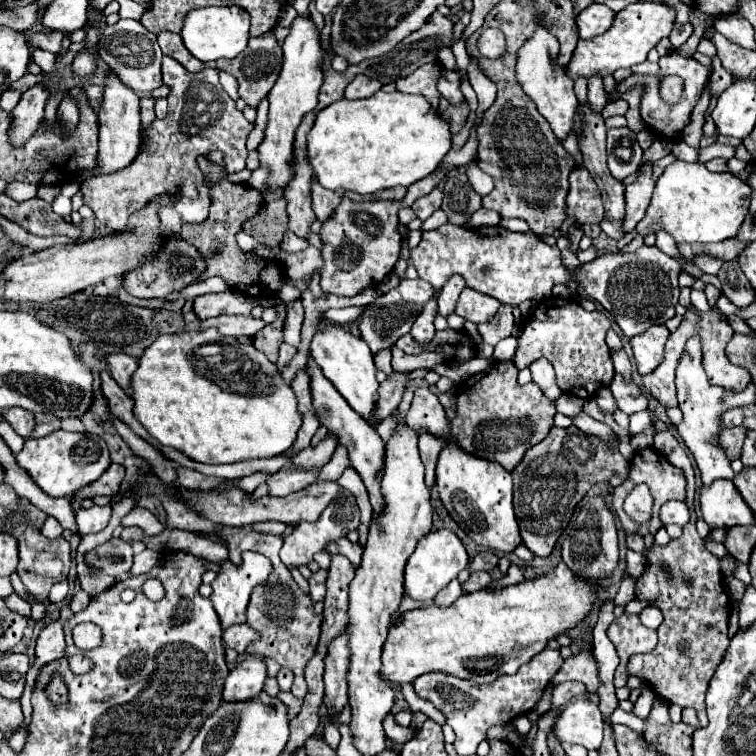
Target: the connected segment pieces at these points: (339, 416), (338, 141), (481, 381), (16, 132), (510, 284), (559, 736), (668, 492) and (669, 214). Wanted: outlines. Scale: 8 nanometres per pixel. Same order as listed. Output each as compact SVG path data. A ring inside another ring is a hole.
M313 357L307 359L307 375L311 379L311 399L313 399L313 409L317 413L317 419L323 427L327 427L327 431L337 439L339 445L347 447L349 451L349 461L355 467L355 471L361 475L367 491L369 491L369 501L373 505L373 509L381 509L381 493L379 493L379 471L383 469L383 455L385 455L385 447L381 437L377 435L375 429L371 429L371 425L367 425L367 421L363 421L349 405L347 401L343 401L343 397L339 397L339 393L335 393L335 387L331 385L331 381L327 381L327 377L323 377L319 365L315 363Z
M379 91L369 99L339 99L331 107L325 107L317 113L315 125L307 135L307 159L321 187L337 191L353 191L361 195L371 195L381 189L395 185L411 185L427 175L431 175L445 153L451 149L449 125L441 121L425 97L405 95L399 91L385 93Z
M513 361L493 363L459 385L457 417L451 421L451 433L453 441L457 441L465 451L497 461L507 467L507 471L513 471L523 453L547 437L553 427L553 415L553 401L547 399L535 383L523 387L517 383L517 367ZM509 423L519 423L523 427Z
M43 83L33 85L21 95L19 105L11 113L13 121L9 127L9 135L13 147L23 147L37 133L43 121L45 103L47 103L47 89Z
M445 223L439 229L423 231L419 247L411 249L409 263L417 269L421 279L435 287L435 291L439 291L449 277L461 275L469 289L513 307L527 299L543 301L551 297L551 289L555 285L567 285L571 281L571 271L563 265L557 247L549 247L533 237L533 233L513 233L499 225L465 229Z
M573 699L553 727L553 737L561 743L599 749L603 741L603 717L597 705L587 699Z
M643 447L643 449L639 449L635 455L633 455L633 459L631 459L631 463L629 463L629 477L619 485L619 487L615 487L615 491L613 491L613 509L615 509L615 513L619 515L619 519L621 519L621 525L623 525L623 529L625 529L625 533L627 535L635 535L635 533L639 533L639 535L649 535L649 533L657 533L659 529L661 529L661 519L659 519L659 509L661 509L661 505L663 503L667 503L667 501L671 501L671 499L685 499L687 497L687 479L685 479L685 473L679 469L679 467L675 467L675 465L671 465L659 451L655 451L653 447ZM639 483L645 483L649 489L651 489L651 493L653 493L653 497L655 497L655 505L653 505L653 517L651 517L651 521L647 523L647 525L639 525L637 527L637 523L633 523L627 515L625 515L625 511L623 511L623 501L625 501L625 497L627 497L627 493L635 487L635 485L639 485Z
M675 161L665 167L655 183L653 199L645 219L637 225L641 235L665 231L677 243L715 243L735 237L751 203L751 187L739 177L725 173L711 173L703 163Z

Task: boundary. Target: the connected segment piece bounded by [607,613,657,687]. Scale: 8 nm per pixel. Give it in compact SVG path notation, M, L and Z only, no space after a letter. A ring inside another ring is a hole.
M621 615L607 629L609 639L615 643L619 651L619 667L617 667L617 687L623 687L627 681L627 661L635 653L649 653L657 645L657 631L641 625L637 615Z

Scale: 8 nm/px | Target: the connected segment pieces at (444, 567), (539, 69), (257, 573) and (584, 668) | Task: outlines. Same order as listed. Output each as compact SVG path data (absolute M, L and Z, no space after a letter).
M441 529L441 531L431 531L427 537L423 537L423 541L417 545L417 549L411 553L407 565L405 565L405 593L413 599L413 601L421 601L421 603L433 603L435 595L451 581L459 575L461 569L467 567L467 551L463 547L463 543L459 541L459 537L449 531L449 529Z
M539 27L537 33L519 49L517 77L523 91L535 101L539 113L549 121L553 133L563 141L569 133L573 133L577 97L573 91L573 81L565 75L565 69L557 67L557 53L559 53L557 39L547 29Z
M245 551L243 561L239 565L233 563L231 559L219 563L217 579L211 583L211 587L213 587L211 601L213 601L213 607L219 615L219 619L221 619L223 629L227 629L235 623L245 623L245 607L249 603L251 591L255 589L255 585L267 585L271 571L273 571L271 561L265 555L259 555L259 553L253 553L253 551Z
M591 629L585 631L585 643L587 643L585 651L565 659L563 667L557 671L557 675L551 681L553 687L557 687L559 683L565 683L565 681L581 681L587 685L589 693L599 691L599 687L603 683L599 679L599 663L593 657L593 633L591 633Z

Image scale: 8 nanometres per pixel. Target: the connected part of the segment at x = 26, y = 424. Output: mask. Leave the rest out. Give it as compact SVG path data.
M9 407L9 409L3 411L3 417L21 437L29 437L33 433L33 429L35 429L35 417L27 409Z

